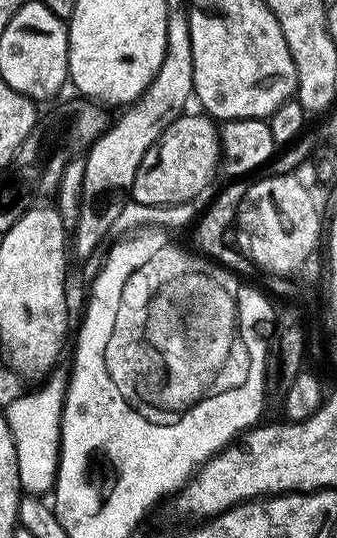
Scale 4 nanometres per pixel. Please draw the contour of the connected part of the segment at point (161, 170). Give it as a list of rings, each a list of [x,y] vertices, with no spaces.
[[[182,115],[171,122],[165,134],[143,155],[132,200],[139,204],[178,205],[181,201],[200,198],[200,193],[208,187],[213,172],[219,169],[219,129],[208,116],[189,116]]]

